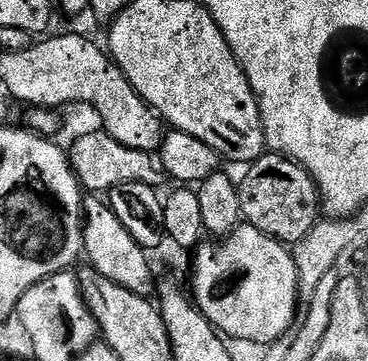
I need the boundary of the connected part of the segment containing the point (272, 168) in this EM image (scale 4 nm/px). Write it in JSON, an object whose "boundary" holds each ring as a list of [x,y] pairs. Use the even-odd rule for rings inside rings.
{"boundary":[[[267,152],[249,167],[250,170],[237,183],[240,214],[245,225],[272,236],[283,244],[293,244],[304,239],[320,221],[318,185],[302,166],[290,158]]]}

